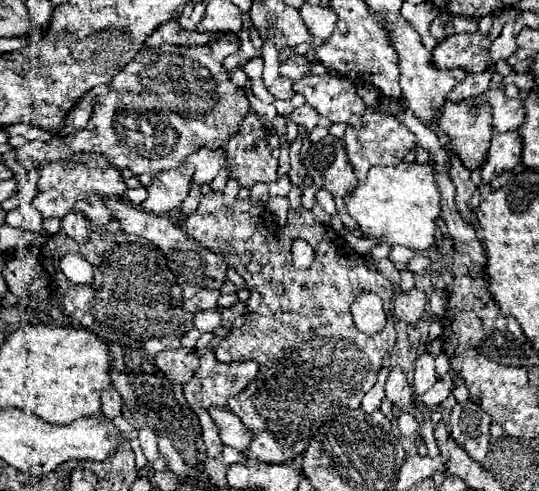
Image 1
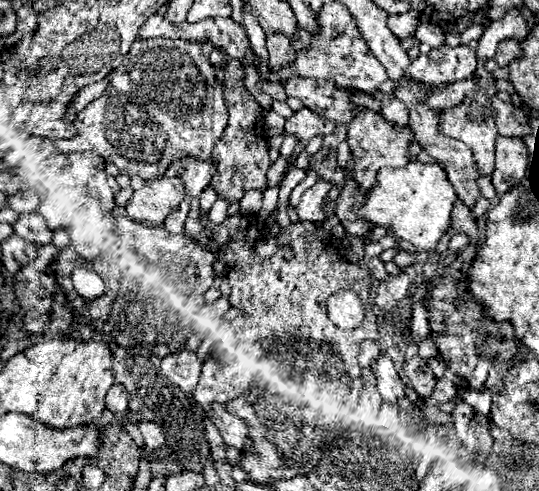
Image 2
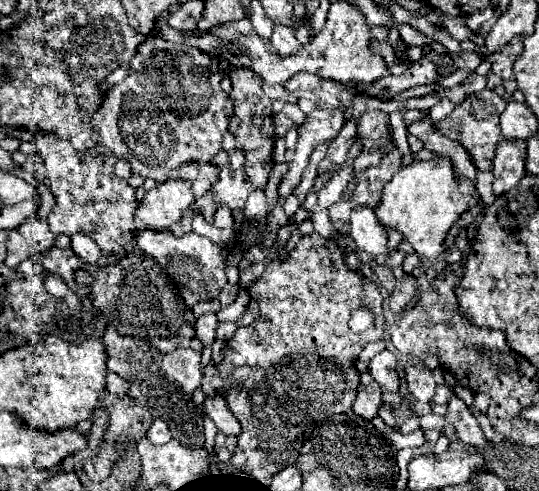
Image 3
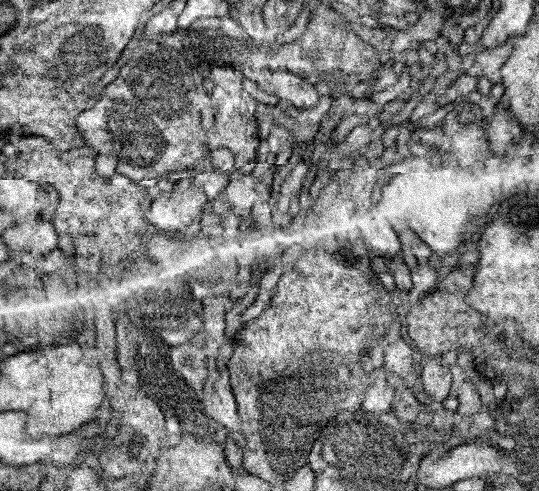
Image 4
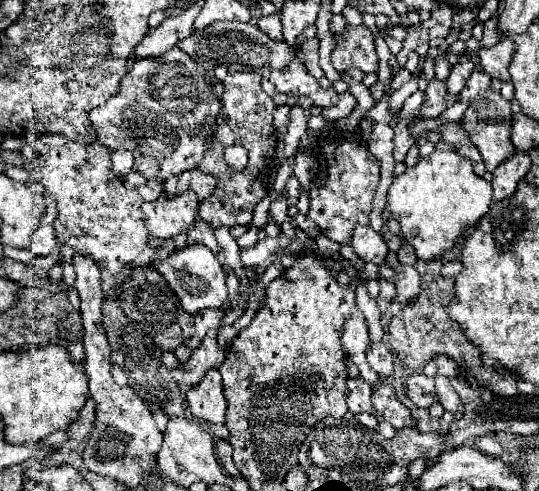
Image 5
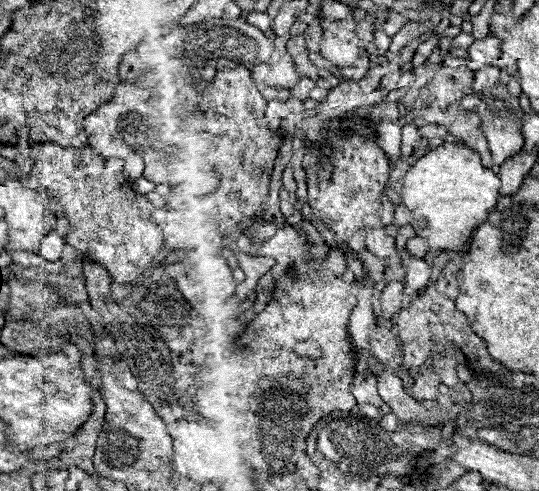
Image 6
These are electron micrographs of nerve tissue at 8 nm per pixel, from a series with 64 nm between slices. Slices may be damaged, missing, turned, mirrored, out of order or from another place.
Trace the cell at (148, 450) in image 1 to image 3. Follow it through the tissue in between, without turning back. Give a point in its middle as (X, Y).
(159, 434)

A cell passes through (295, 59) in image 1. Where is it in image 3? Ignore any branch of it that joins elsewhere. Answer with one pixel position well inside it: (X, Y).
(283, 38)

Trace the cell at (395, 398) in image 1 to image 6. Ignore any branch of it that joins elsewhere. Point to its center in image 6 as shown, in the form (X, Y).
(383, 345)

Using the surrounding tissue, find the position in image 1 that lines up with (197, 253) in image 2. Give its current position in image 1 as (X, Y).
(208, 250)

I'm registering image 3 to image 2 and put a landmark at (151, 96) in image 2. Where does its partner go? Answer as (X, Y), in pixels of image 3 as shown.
(160, 95)

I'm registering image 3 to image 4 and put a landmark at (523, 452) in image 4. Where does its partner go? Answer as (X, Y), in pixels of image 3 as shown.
(510, 458)

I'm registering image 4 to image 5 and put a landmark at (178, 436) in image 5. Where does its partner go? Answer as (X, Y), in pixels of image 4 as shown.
(190, 439)

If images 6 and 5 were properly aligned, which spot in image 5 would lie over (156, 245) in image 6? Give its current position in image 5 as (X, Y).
(146, 240)

